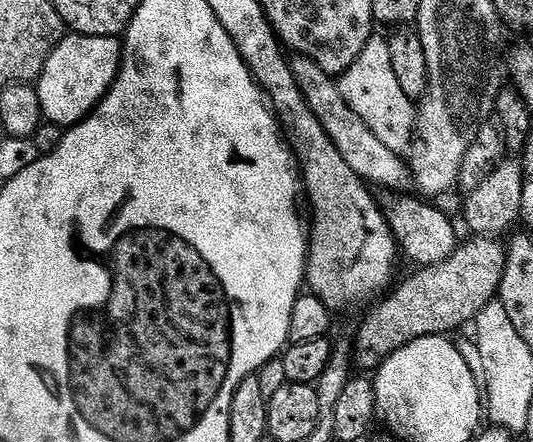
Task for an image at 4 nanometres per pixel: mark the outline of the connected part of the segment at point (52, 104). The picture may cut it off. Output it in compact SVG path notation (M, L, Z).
M67 34L59 39L53 53L48 57L41 75L36 80L38 103L42 106L45 122L59 123L62 129L69 129L75 123L82 122L94 108L102 102L102 98L110 91L110 87L118 78L118 69L122 66L122 53L124 47L117 38L109 35L80 35Z

